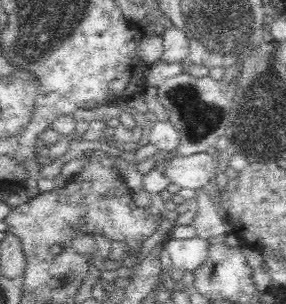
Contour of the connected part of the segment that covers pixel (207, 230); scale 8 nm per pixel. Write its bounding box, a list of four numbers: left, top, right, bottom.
[191,187,233,240]

